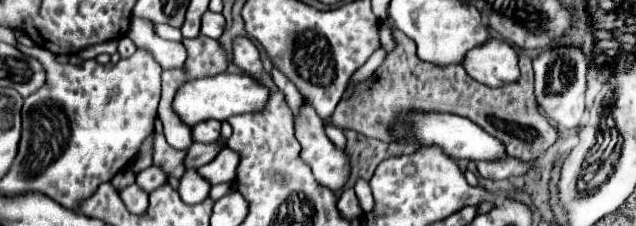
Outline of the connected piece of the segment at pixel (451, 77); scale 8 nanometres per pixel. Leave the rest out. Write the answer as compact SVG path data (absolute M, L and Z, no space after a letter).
M393 30L395 48L387 54L385 62L375 70L373 76L355 84L351 96L343 96L335 112L327 120L341 130L355 130L367 138L379 138L389 142L389 126L393 118L403 110L425 110L425 112L449 112L465 116L479 124L491 136L503 142L509 156L521 160L533 160L541 156L549 146L555 144L559 132L539 114L533 94L533 68L531 58L519 52L521 78L509 86L489 88L469 78L461 66L433 66L417 58L415 42L399 30Z

